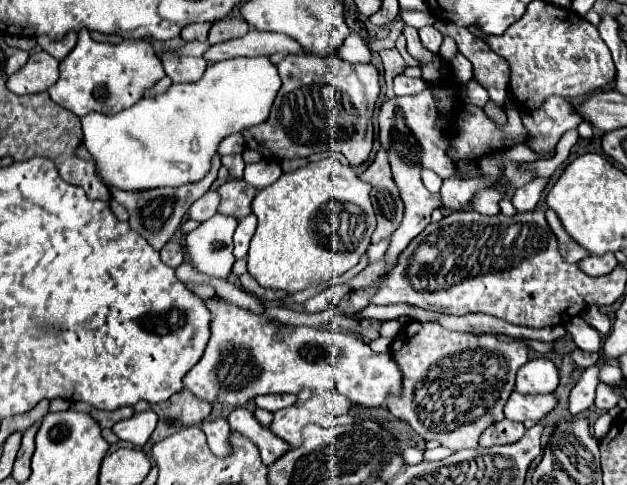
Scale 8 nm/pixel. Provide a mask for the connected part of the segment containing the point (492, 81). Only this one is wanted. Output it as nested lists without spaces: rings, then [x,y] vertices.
[[[437,19],[435,29],[443,35],[451,35],[457,41],[459,51],[473,63],[473,79],[481,83],[495,105],[505,107],[507,99],[507,81],[509,81],[509,65],[503,57],[489,49],[489,45],[477,39],[471,31],[457,27],[449,21]]]

